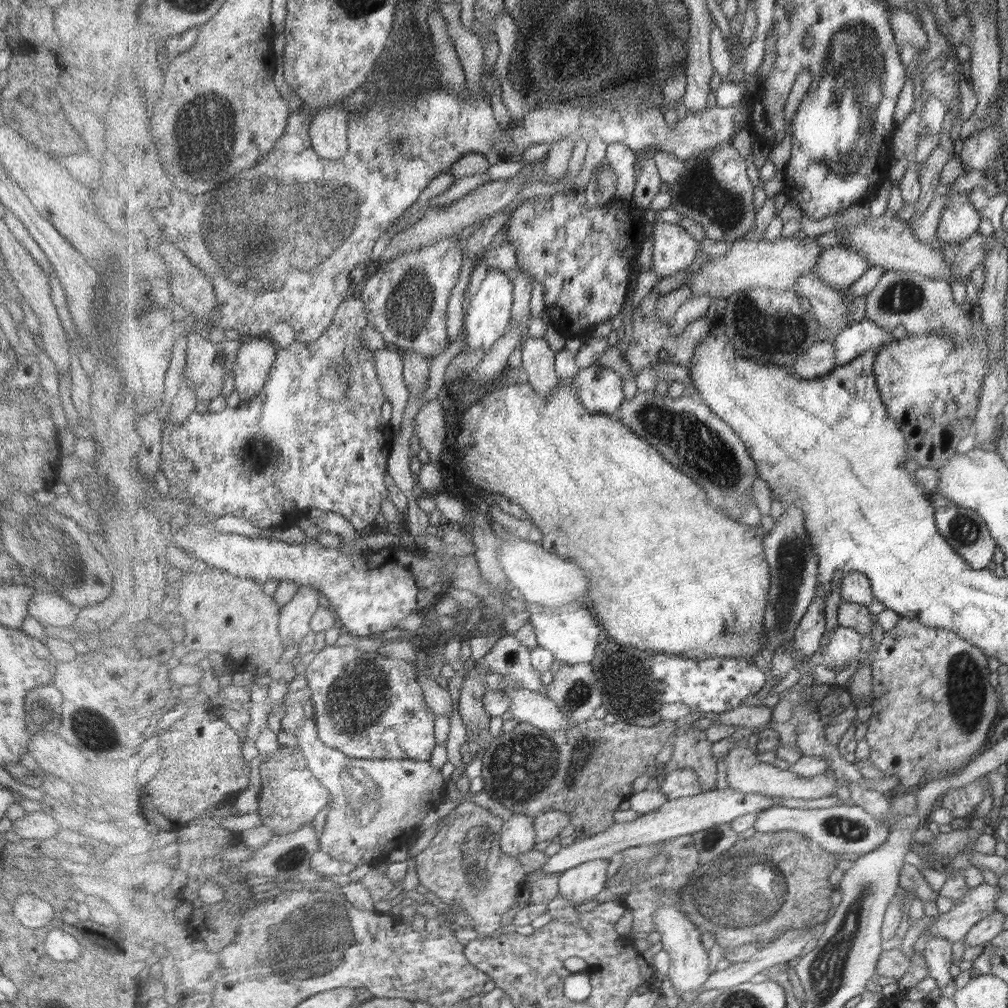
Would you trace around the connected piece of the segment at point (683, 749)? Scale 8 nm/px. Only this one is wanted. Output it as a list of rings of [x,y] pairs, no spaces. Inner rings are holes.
[[[691,724],[676,729],[674,750],[665,770],[691,768],[699,775],[704,792],[711,792],[717,784],[719,759],[713,756],[713,744],[707,740],[705,732]]]

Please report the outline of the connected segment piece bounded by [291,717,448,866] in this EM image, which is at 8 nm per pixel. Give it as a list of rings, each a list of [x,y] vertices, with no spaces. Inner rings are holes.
[[[304,717],[300,730],[291,732],[291,736],[297,740],[297,748],[305,756],[306,765],[314,769],[316,778],[333,794],[331,802],[333,818],[329,820],[325,834],[320,836],[320,850],[341,863],[346,861],[357,866],[386,861],[392,850],[410,842],[413,835],[418,832],[419,824],[427,818],[429,810],[445,802],[445,794],[448,792],[445,778],[441,774],[441,769],[431,766],[429,761],[350,758],[337,749],[327,747],[320,740],[314,717],[311,719]]]

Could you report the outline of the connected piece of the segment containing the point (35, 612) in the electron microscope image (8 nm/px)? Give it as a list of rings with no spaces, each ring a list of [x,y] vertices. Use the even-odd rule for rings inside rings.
[[[39,591],[33,594],[26,614],[47,626],[69,626],[75,620],[78,607],[61,598],[61,595]]]

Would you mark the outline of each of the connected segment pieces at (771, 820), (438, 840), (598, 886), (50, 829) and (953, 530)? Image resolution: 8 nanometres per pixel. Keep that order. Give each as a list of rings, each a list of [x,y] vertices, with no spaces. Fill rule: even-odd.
[[[851,803],[816,810],[798,810],[776,805],[759,814],[754,829],[763,833],[795,832],[803,834],[807,838],[817,841],[828,851],[839,854],[847,854],[847,852],[867,854],[877,850],[891,835],[891,828],[887,828],[885,824],[882,825],[873,814],[861,806]]]
[[[465,801],[448,814],[444,825],[432,838],[428,847],[415,857],[420,883],[443,903],[462,906],[466,915],[472,920],[470,929],[474,929],[483,937],[493,937],[505,928],[503,914],[507,914],[513,908],[527,876],[527,867],[521,864],[518,857],[505,854],[501,846],[501,834],[503,834],[503,820],[500,816],[495,816],[489,808]]]
[[[593,860],[561,874],[560,895],[573,906],[585,900],[597,900],[607,884],[609,862]]]
[[[36,808],[34,811],[25,813],[22,818],[13,821],[9,830],[14,832],[19,839],[38,841],[51,838],[59,828],[57,828],[56,820]]]
[[[952,502],[936,510],[936,523],[940,533],[973,570],[983,570],[993,562],[997,540],[976,510]]]

